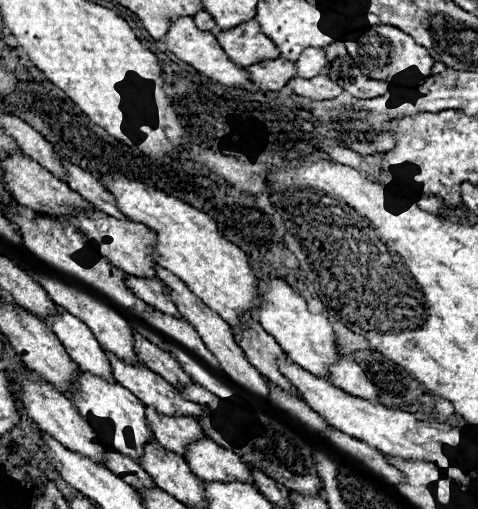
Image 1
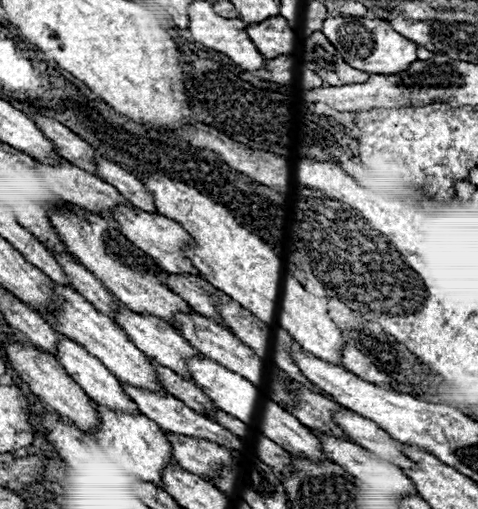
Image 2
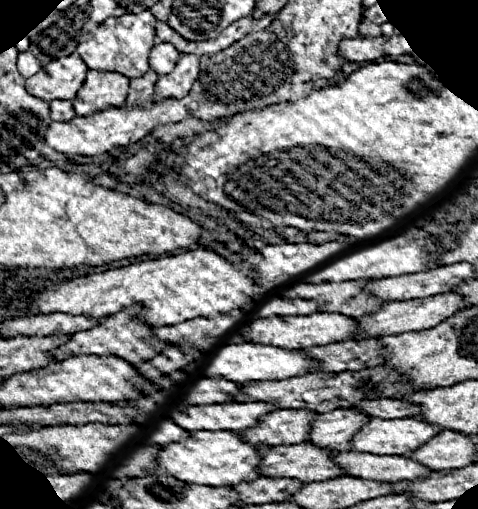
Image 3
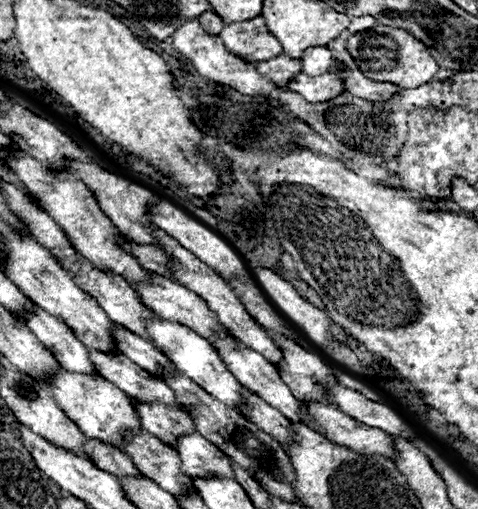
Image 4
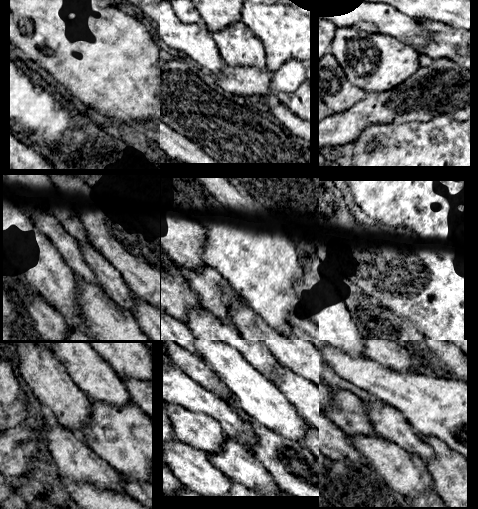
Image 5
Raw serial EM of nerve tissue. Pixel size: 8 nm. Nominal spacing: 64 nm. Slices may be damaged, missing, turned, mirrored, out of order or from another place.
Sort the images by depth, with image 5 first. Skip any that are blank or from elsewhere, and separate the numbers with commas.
5, 2, 1, 4, 3

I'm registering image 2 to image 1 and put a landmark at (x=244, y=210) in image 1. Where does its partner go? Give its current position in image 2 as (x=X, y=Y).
(x=267, y=204)

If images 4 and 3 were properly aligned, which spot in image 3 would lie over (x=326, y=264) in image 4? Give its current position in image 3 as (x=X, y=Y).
(x=319, y=202)

